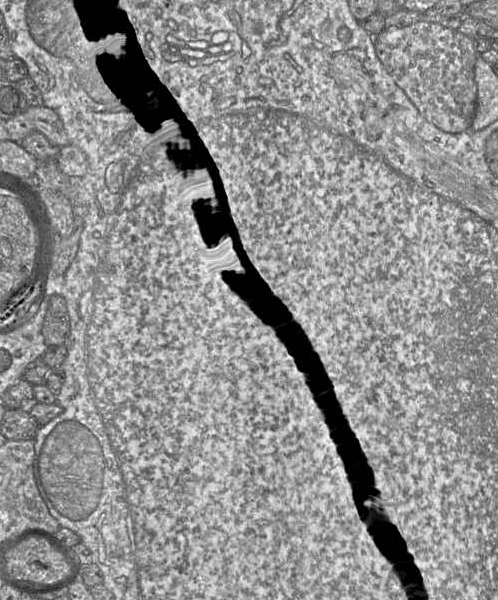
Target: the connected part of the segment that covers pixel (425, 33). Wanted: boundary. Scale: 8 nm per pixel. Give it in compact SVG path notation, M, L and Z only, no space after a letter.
M421 20L405 27L384 28L374 36L374 47L376 56L386 71L428 122L447 133L460 133L470 129L477 98L474 67L480 55L474 39L457 29Z

